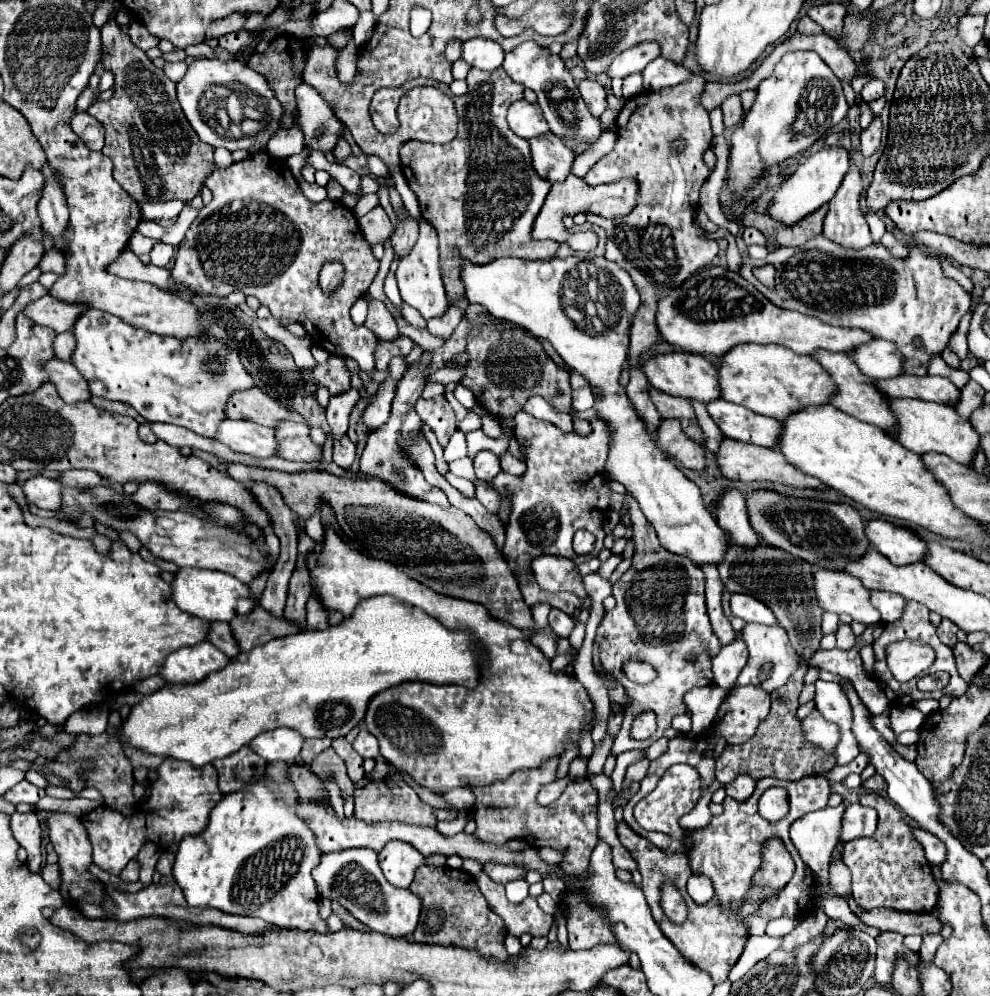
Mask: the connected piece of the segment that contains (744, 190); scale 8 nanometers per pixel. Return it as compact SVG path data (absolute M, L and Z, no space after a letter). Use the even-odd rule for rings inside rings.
M791 51L781 57L781 61L775 65L773 73L763 79L757 87L757 97L751 105L751 109L745 113L741 127L735 129L731 135L731 147L729 147L729 171L727 171L727 183L731 191L731 199L739 201L743 199L765 175L765 171L773 165L781 165L787 159L795 157L797 153L807 151L813 143L817 143L833 125L837 125L847 115L847 101L841 89L841 83L837 77L833 77L833 71L817 57L813 51Z

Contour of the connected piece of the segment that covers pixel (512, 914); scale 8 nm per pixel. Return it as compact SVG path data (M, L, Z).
M485 871L477 875L477 885L485 895L489 907L505 921L505 927L511 935L521 937L523 933L529 933L531 937L537 937L549 933L553 925L553 915L543 913L537 905L537 899L527 897L517 905L509 903L503 885L491 881L491 877Z

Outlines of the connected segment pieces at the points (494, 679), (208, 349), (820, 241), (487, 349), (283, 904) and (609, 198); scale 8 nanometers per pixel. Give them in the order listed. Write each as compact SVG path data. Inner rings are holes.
M333 529L325 531L325 541L321 545L321 553L309 555L309 575L319 593L321 603L327 611L341 611L349 617L355 605L373 595L391 595L409 605L423 609L433 615L449 629L465 629L479 637L485 645L485 667L483 677L477 689L465 689L457 685L431 685L431 683L401 683L391 687L379 695L375 695L369 703L365 725L369 733L373 733L379 741L379 751L389 765L407 773L417 785L427 787L433 793L447 793L455 787L485 787L497 781L505 781L509 775L521 769L537 769L545 761L553 757L561 757L565 751L565 739L569 737L573 743L579 743L583 729L595 727L595 711L593 703L585 691L585 687L569 677L565 671L553 671L551 661L531 643L531 635L521 629L515 629L499 619L491 619L487 609L479 603L453 599L431 591L429 587L409 579L399 567L389 561L379 561L373 557L365 557L359 551L345 545ZM515 641L523 641L525 651L513 653L511 645Z
M87 309L75 323L73 333L77 337L77 349L71 357L73 365L79 373L89 381L89 389L97 397L105 397L111 401L129 403L143 419L149 423L171 423L185 427L197 435L215 439L217 427L223 419L227 419L225 403L235 391L245 391L255 387L253 377L249 377L247 369L241 367L241 359L237 349L229 347L223 339L217 337L163 337L149 333L145 329L137 329L111 313L99 309Z
M819 233L817 237L809 239L803 247L779 247L771 251L769 257L763 261L743 259L741 277L753 283L769 301L773 301L781 309L793 309L817 317L829 325L859 327L877 339L893 341L897 349L903 353L905 371L909 375L921 375L921 377L927 375L929 359L933 355L943 353L949 337L959 327L961 317L971 309L971 293L965 291L953 279L943 277L939 257L929 253L925 247L913 247L905 259L899 259L891 255L891 251L881 243L857 251L857 249L845 249L843 245L837 245L835 241L829 241L823 233ZM763 265L773 265L777 269L775 289L767 289L755 279L753 269ZM915 339L921 339L921 347L915 347Z
M471 303L465 311L465 317L471 323L467 339L467 351L471 355L471 361L467 363L463 385L475 393L477 401L489 413L501 419L515 415L517 411L521 411L523 403L531 395L541 395L555 409L569 411L569 371L559 369L535 337L525 333L525 329L521 327L501 327L501 323L493 323L493 317L489 315L489 311L481 309L481 305Z
M271 763L267 765L265 779L249 785L245 791L229 793L213 807L209 815L209 827L201 837L185 837L179 843L179 851L175 855L173 879L181 887L185 901L191 907L211 907L229 915L257 917L267 921L269 925L277 925L283 929L301 929L301 931L327 931L327 922L317 913L319 893L315 889L315 881L311 871L319 865L321 853L315 845L315 835L307 827L303 819L295 815L297 791L287 779L287 763Z
M569 175L563 185L551 185L551 191L545 199L545 205L541 207L541 213L537 215L537 221L533 223L533 239L553 237L559 243L569 242L575 252L589 252L597 246L597 235L591 231L569 234L563 225L563 217L565 215L573 217L575 213L597 213L601 217L611 217L611 219L625 217L633 209L635 197L637 197L637 181L621 179L621 181L615 181L609 185L589 187L589 185L585 185L583 179Z

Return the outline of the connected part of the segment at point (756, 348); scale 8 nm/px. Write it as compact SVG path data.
M737 345L721 357L721 397L725 401L743 405L755 413L785 421L803 407L817 407L831 403L837 393L835 381L813 359L789 353L781 345Z

